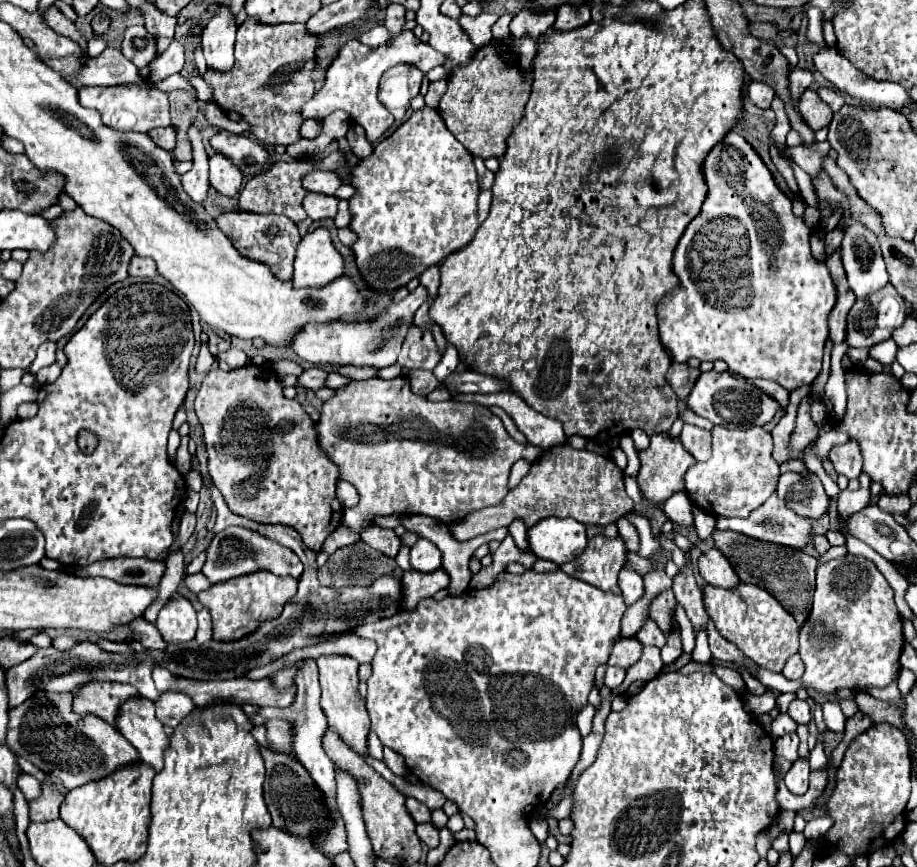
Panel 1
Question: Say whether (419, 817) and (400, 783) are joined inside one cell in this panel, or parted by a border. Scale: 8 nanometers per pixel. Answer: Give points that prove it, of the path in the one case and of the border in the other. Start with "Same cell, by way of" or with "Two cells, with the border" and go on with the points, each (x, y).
Two cells, with the border (405, 797), (414, 797), (414, 799), (426, 805), (431, 812)

